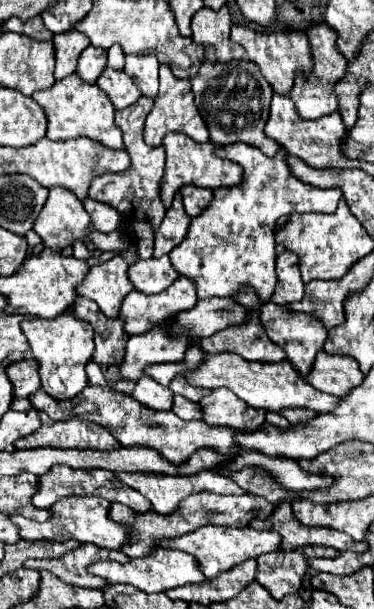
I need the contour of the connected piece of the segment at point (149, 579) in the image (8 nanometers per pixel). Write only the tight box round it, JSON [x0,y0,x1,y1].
[91,549,207,593]

